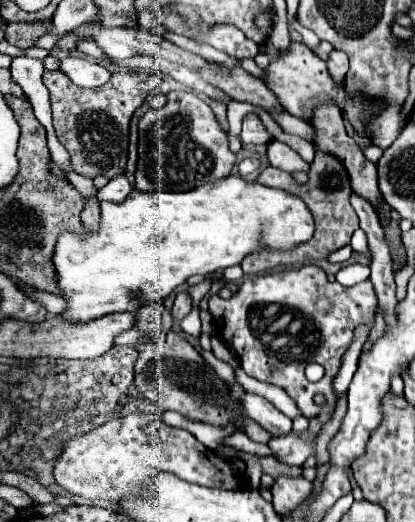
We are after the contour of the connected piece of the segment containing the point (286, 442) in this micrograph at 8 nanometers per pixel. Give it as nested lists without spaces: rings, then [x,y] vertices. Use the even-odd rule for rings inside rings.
[[[309,431],[305,433],[291,433],[285,437],[273,437],[267,447],[271,449],[273,457],[285,465],[303,465],[303,461],[315,453],[315,439]]]

